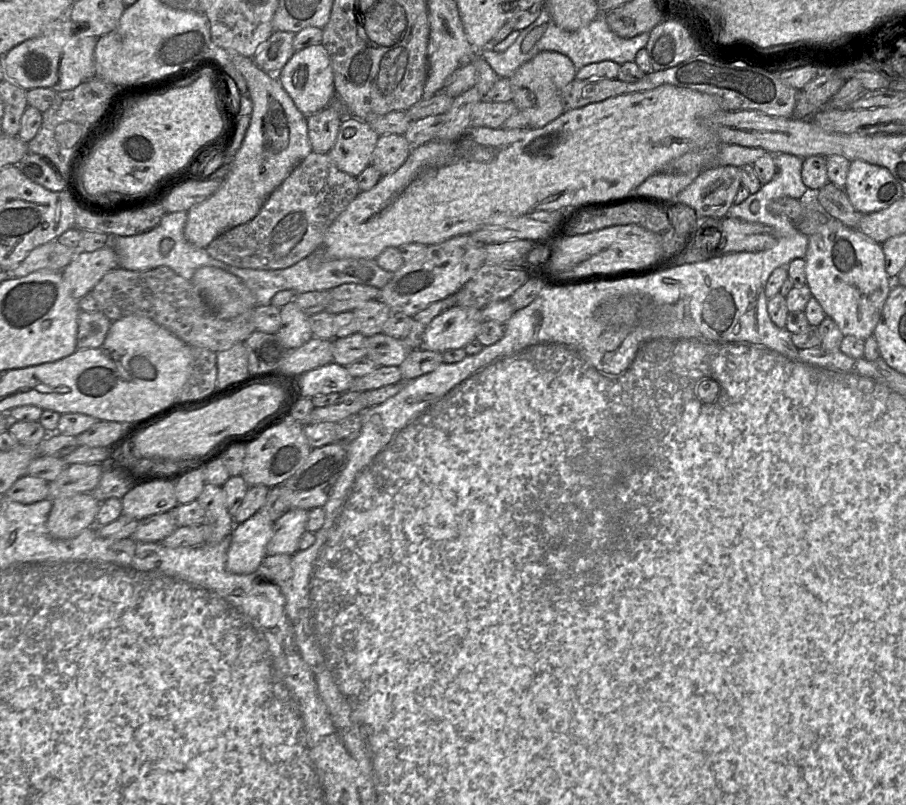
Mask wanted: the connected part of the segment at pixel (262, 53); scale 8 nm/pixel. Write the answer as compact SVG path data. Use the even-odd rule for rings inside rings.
M274 31L270 37L260 44L254 63L270 76L275 76L294 54L293 40L295 34L286 31Z

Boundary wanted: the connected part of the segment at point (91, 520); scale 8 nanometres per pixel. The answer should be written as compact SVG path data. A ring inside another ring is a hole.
M81 493L57 498L46 521L47 529L53 538L69 539L83 530L96 526L96 515L100 508L91 493Z

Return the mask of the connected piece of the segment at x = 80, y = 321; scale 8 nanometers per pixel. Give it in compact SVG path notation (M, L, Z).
M79 311L77 317L77 349L100 347L112 321L102 312Z

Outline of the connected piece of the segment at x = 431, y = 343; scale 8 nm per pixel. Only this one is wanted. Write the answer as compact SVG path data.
M453 306L437 315L427 326L420 349L445 352L464 348L477 339L484 322L481 309Z

